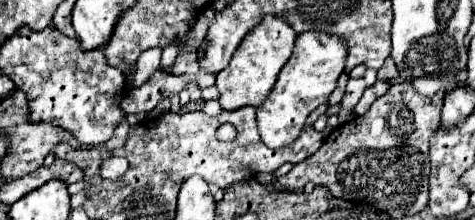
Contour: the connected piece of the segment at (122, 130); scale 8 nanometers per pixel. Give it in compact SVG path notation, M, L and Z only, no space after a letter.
M122 122L120 128L114 132L112 140L108 144L104 144L102 148L96 148L96 150L114 150L114 148L122 148L126 144L126 136L128 136L128 122Z

